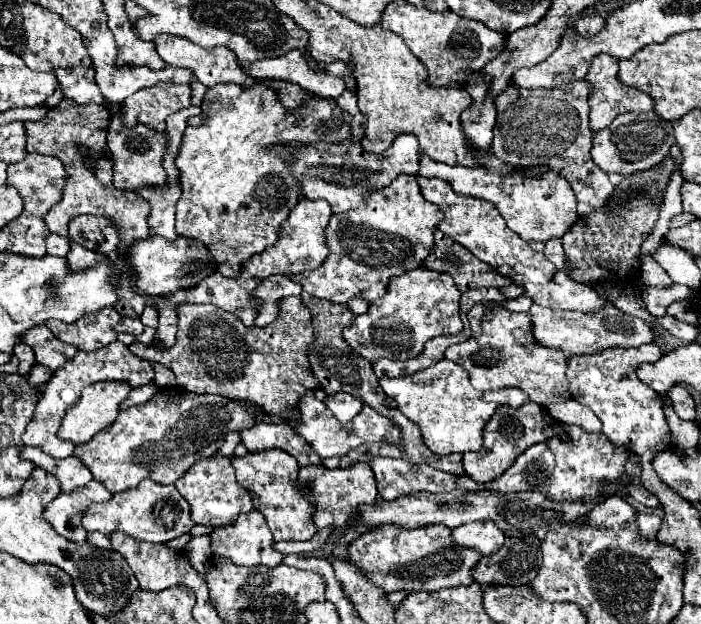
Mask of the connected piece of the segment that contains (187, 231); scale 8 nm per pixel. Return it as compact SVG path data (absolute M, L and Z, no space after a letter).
M229 83L209 87L201 109L205 115L205 125L185 129L179 153L175 157L183 191L181 199L177 201L177 233L181 237L201 241L211 251L219 273L235 277L243 261L277 241L281 221L289 215L289 209L297 205L297 199L301 199L297 181L293 181L293 175L287 169L287 159L277 157L267 147L275 143L337 143L347 139L351 115L343 113L337 105L325 103L321 97L311 99L295 111L285 111L275 91L261 83L257 83L253 89L241 89L239 85Z

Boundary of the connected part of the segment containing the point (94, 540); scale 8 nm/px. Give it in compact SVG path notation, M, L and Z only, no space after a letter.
M89 533L87 541L89 541L91 547L99 547L101 551L115 551L113 545L109 543L109 537L107 537L107 535L101 535L101 533Z

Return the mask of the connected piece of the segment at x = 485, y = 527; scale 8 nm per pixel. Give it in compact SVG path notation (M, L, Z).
M493 521L465 523L453 529L453 541L461 547L469 547L481 555L493 555L503 545L505 535L493 525Z

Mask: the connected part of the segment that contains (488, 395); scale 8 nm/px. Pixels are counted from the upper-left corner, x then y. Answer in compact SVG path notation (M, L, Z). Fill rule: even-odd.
M441 359L437 365L423 369L421 373L409 377L381 379L379 381L387 397L398 401L399 411L407 413L407 419L413 421L421 435L423 443L437 455L449 453L467 453L477 451L483 445L483 423L495 413L497 405L519 407L529 397L519 389L499 389L499 391L477 391L469 383L469 375L457 363Z

